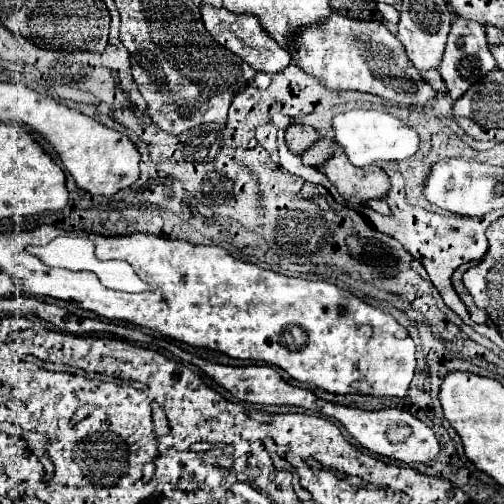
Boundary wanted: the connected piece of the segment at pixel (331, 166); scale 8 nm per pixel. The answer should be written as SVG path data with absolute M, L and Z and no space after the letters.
M342 150L324 164L324 174L352 208L364 206L368 200L382 200L390 192L390 178L382 168L354 168Z

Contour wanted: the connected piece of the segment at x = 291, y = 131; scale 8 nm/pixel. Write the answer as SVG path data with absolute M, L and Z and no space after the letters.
M290 124L286 130L286 144L292 154L300 156L306 148L310 148L318 140L318 132L310 126L302 124Z

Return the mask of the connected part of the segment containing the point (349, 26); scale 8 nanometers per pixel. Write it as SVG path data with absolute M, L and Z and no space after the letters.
M332 12L326 24L298 32L298 42L290 44L288 50L296 54L298 66L304 72L318 76L330 88L370 92L400 106L424 106L436 100L436 92L420 76L414 64L410 64L402 42L380 22L350 20Z

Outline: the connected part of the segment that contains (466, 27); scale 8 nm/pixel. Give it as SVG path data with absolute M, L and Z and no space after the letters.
M454 18L452 20L452 30L448 34L442 66L440 66L440 74L442 74L442 78L448 86L450 98L458 100L478 78L490 74L496 68L498 68L498 64L496 64L494 56L490 54L490 48L488 48L488 42L486 42L486 28L480 22Z

